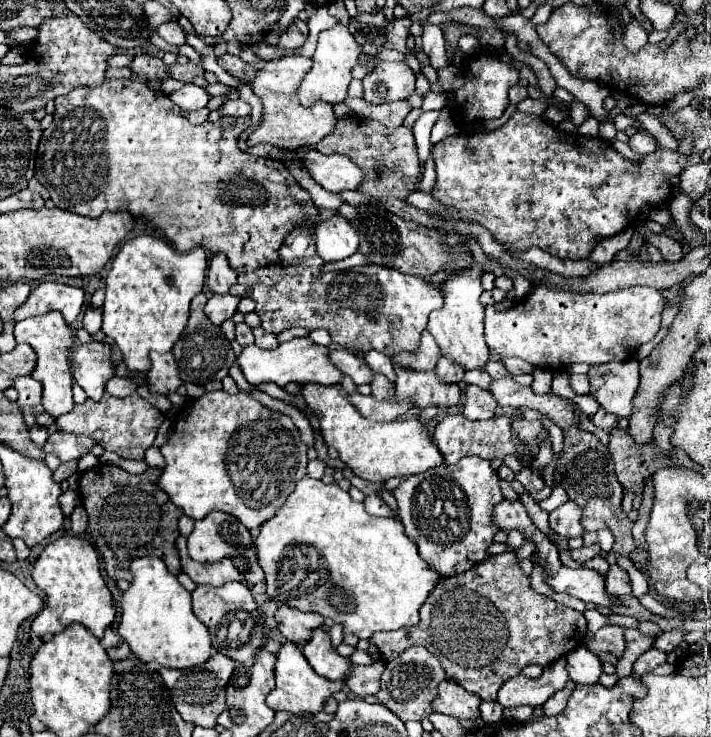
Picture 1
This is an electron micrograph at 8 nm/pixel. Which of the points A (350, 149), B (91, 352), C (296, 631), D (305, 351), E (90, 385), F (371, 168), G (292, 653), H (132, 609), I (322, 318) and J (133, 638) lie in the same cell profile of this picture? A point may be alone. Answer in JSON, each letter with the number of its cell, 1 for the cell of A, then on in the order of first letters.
{"A":1,"B":2,"C":3,"D":4,"E":2,"F":1,"G":5,"H":6,"I":7,"J":6}

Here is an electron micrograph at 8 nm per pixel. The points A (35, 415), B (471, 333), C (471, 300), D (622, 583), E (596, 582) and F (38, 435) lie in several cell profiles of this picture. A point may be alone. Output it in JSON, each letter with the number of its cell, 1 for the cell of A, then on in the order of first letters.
{"A":1,"B":2,"C":2,"D":3,"E":4,"F":5}

